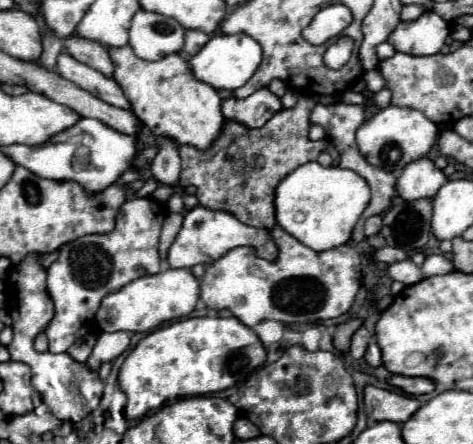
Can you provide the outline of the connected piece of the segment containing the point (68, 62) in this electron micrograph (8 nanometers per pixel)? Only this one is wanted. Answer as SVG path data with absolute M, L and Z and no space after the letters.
M61 52L57 58L57 74L67 78L69 82L77 84L79 88L91 92L93 96L105 100L107 104L113 104L117 108L131 108L129 100L123 96L123 90L119 88L119 84L115 80L111 80L111 78L103 76L101 72L97 72L95 68L75 60L67 52Z

